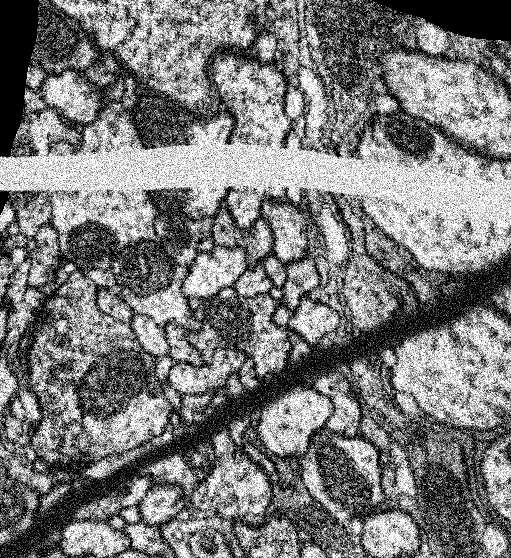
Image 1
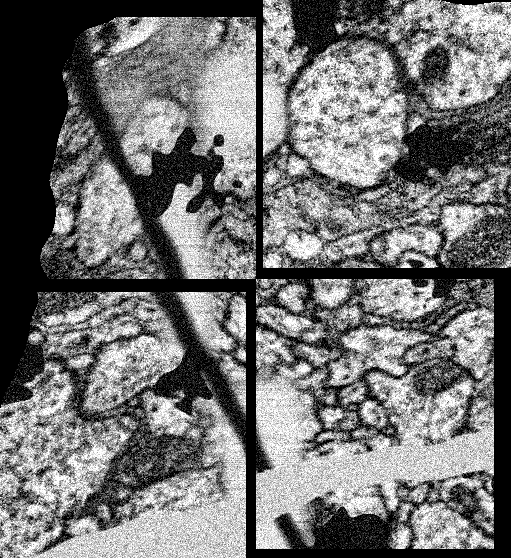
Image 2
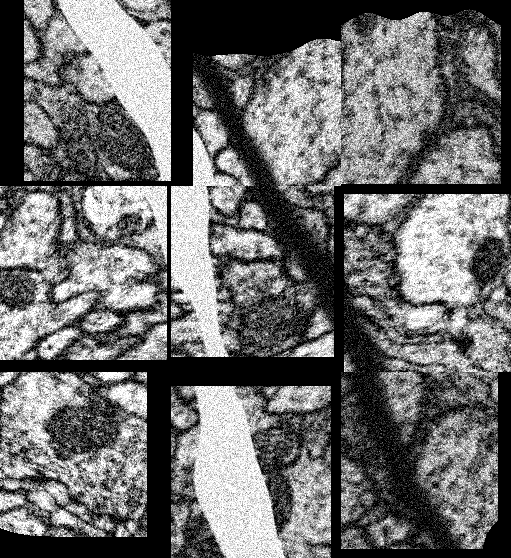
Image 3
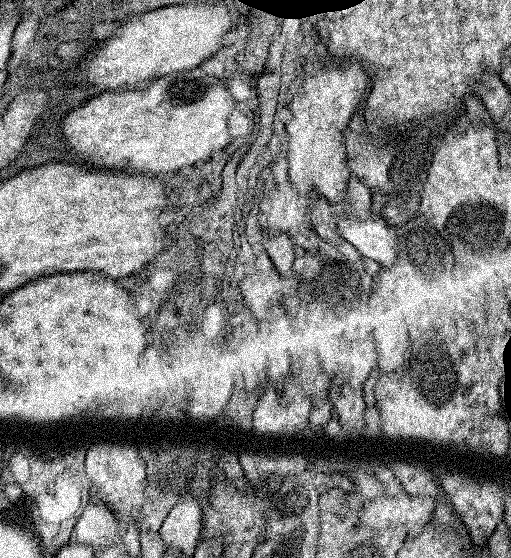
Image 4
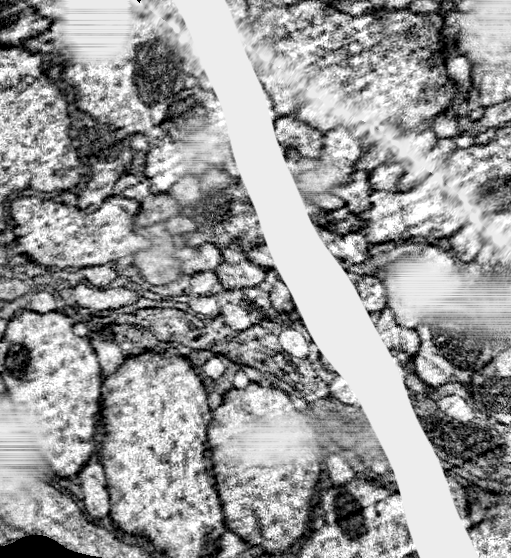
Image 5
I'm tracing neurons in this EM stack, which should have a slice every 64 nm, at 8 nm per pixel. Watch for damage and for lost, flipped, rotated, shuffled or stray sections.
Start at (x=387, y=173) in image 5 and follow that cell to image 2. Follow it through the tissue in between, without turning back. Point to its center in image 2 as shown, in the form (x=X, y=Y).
(x=357, y=393)

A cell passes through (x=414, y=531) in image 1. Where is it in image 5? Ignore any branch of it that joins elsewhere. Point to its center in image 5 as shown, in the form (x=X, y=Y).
(x=510, y=389)

